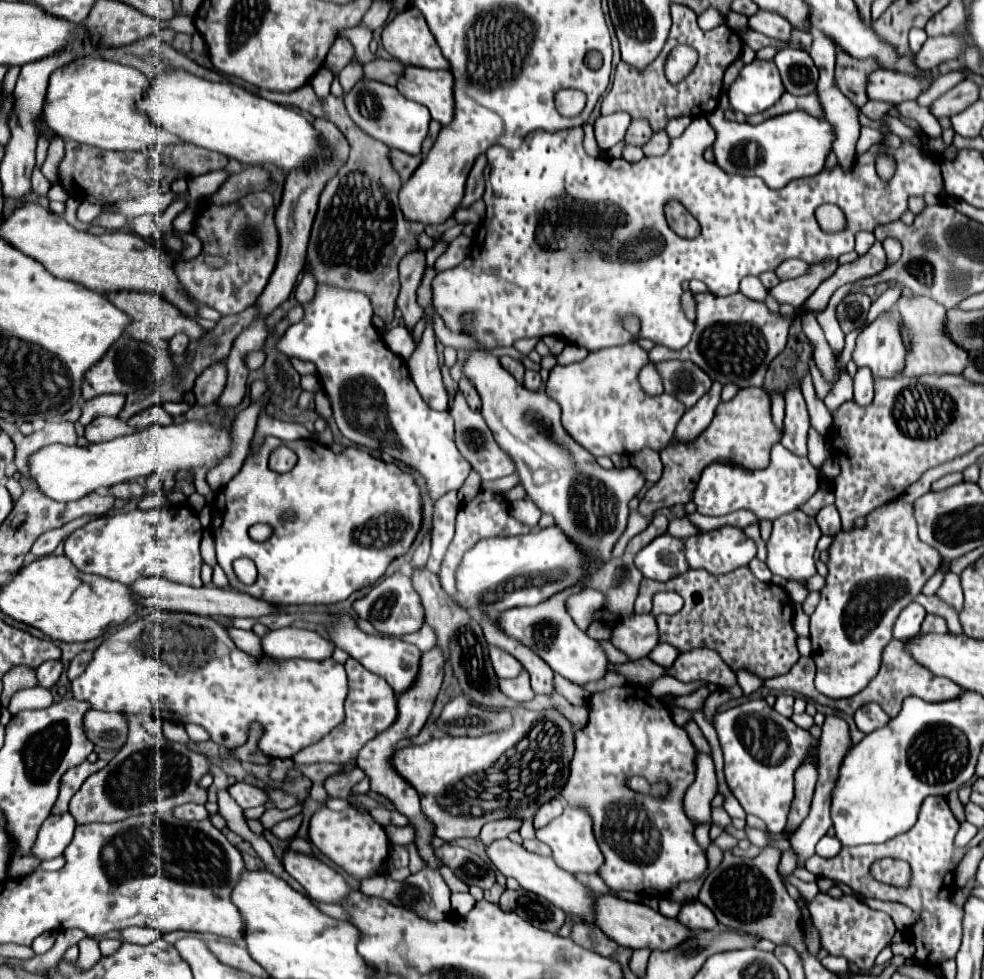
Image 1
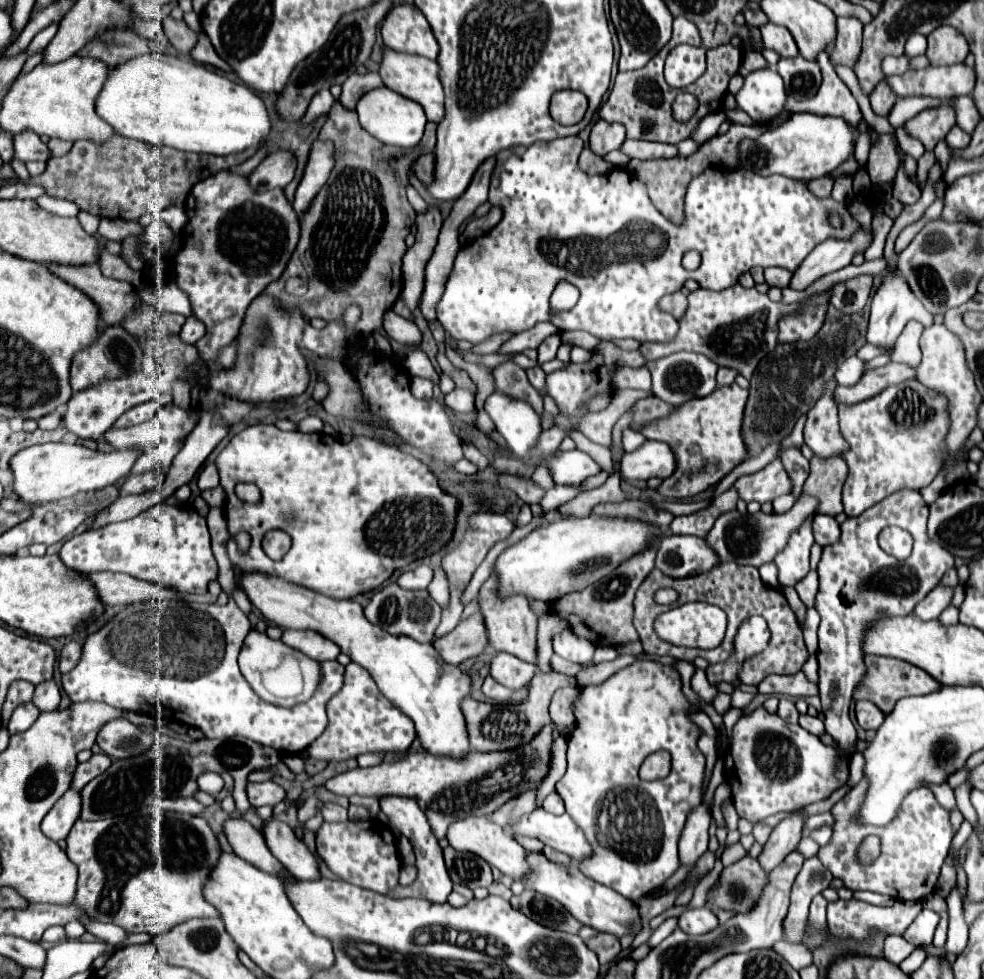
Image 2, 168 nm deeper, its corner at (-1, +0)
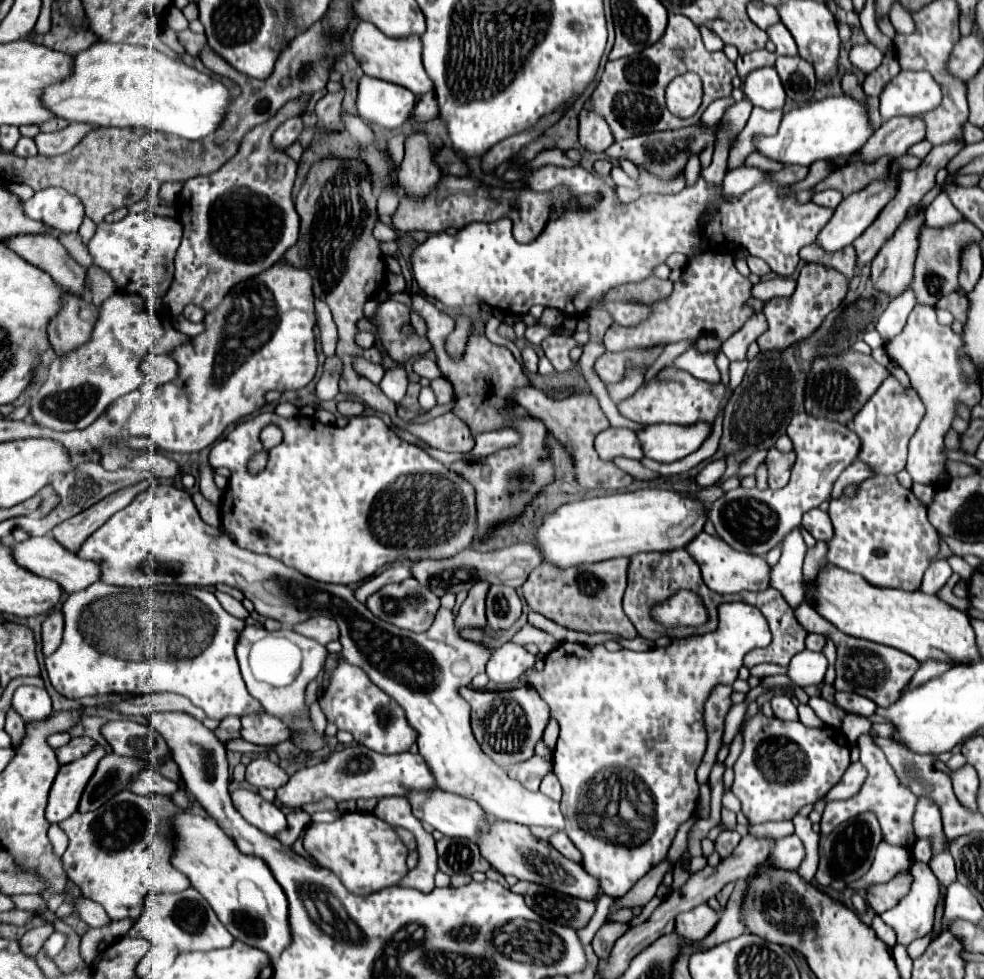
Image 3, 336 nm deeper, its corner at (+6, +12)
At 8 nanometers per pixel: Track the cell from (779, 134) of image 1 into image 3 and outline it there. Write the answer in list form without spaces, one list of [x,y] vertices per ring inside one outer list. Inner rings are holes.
[[[833,96],[789,110],[783,116],[777,134],[773,136],[757,134],[753,138],[753,144],[759,154],[781,164],[811,166],[817,160],[827,160],[827,158],[835,160],[839,156],[849,158],[873,134],[873,128],[869,128],[869,120],[865,116],[867,116],[865,106],[859,104],[857,100],[853,98],[849,100],[849,96]]]

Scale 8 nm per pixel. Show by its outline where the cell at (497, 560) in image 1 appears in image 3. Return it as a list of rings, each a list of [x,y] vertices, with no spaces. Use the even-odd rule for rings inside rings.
[[[647,488],[647,490],[635,490],[635,492],[617,492],[617,494],[563,504],[561,508],[557,508],[555,512],[543,518],[537,532],[533,534],[533,544],[541,552],[543,562],[555,566],[557,570],[565,570],[577,564],[603,562],[603,560],[619,558],[619,556],[635,556],[639,552],[677,550],[689,544],[689,540],[693,540],[693,536],[697,536],[703,530],[705,510],[707,508],[703,504],[683,498],[681,494],[671,492],[671,490]]]

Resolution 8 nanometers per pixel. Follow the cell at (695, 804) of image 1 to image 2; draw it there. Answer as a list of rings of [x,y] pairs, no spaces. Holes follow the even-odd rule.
[[[698,806],[690,816],[688,824],[680,836],[680,864],[694,864],[708,850],[708,826],[710,826],[710,810],[706,806]]]

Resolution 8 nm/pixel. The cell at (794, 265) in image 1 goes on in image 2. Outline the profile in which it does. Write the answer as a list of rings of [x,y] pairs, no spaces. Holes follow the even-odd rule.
[[[766,268],[764,270],[764,280],[768,286],[776,286],[776,288],[786,288],[790,284],[792,272],[784,270],[784,268]]]

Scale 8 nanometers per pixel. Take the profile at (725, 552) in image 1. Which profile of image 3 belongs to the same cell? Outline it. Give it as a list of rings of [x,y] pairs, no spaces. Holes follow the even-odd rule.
[[[799,412],[793,416],[787,428],[787,436],[793,442],[797,462],[791,468],[791,480],[783,490],[743,490],[735,488],[717,498],[709,508],[709,520],[715,532],[733,550],[765,556],[775,548],[795,526],[801,524],[801,516],[807,510],[817,508],[823,500],[829,500],[833,482],[837,476],[857,458],[861,442],[855,432],[833,420],[809,416]]]

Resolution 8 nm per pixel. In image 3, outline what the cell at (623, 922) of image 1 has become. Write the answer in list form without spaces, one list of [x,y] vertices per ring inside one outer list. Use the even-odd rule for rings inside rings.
[[[493,820],[491,830],[487,836],[481,836],[477,840],[483,858],[503,876],[511,874],[519,880],[527,880],[527,882],[535,882],[535,884],[543,884],[549,886],[557,892],[565,892],[569,896],[577,896],[581,900],[599,900],[601,894],[601,886],[599,880],[595,876],[589,876],[585,872],[585,868],[577,862],[567,860],[565,856],[561,856],[555,848],[551,848],[545,840],[535,838],[527,826],[521,824],[513,824],[513,822],[501,822],[501,820]]]

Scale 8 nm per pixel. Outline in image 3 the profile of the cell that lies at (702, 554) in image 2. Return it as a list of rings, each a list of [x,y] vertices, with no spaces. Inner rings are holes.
[[[701,532],[685,546],[685,550],[701,566],[705,584],[717,594],[735,594],[743,590],[765,590],[769,586],[769,566],[761,556],[749,556],[745,552],[737,552],[729,548],[729,544],[725,544],[717,536],[709,536]]]

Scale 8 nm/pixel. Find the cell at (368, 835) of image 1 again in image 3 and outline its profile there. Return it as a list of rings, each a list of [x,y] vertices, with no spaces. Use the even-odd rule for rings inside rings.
[[[347,812],[331,824],[311,824],[305,832],[303,846],[321,866],[335,872],[343,886],[353,894],[365,896],[395,886],[407,874],[407,848],[395,834],[393,826],[385,824],[375,814]]]

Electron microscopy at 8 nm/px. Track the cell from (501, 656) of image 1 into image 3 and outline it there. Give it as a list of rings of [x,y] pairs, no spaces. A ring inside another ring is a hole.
[[[505,642],[491,654],[487,662],[487,676],[493,682],[517,682],[519,676],[527,668],[533,668],[537,660],[543,660],[543,654],[529,654],[521,644]]]

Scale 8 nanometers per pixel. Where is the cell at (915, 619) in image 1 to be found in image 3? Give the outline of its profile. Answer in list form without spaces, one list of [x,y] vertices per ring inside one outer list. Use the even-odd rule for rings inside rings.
[[[933,560],[933,564],[927,568],[927,572],[923,576],[923,582],[921,582],[919,590],[935,596],[947,584],[951,574],[953,574],[953,570],[949,568],[947,560]]]

